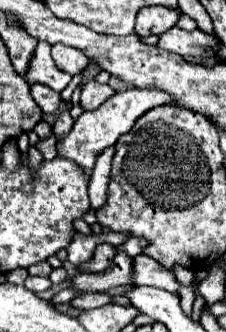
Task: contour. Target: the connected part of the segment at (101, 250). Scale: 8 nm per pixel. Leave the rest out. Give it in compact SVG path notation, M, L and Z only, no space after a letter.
M97 245L95 253L93 253L93 259L87 261L87 265L79 265L79 271L81 273L99 273L103 269L109 267L111 259L115 257L115 247L113 245Z

